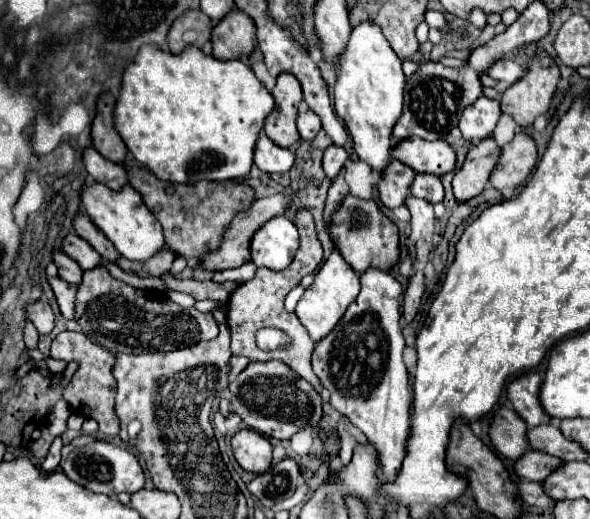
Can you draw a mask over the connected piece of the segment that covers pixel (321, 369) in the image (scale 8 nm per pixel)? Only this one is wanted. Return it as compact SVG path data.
M367 269L361 275L361 293L349 305L339 325L333 331L315 343L315 351L311 357L313 371L319 377L323 389L329 393L329 405L335 407L341 415L345 415L353 425L357 425L367 439L377 447L381 457L381 469L385 479L393 479L401 467L405 457L405 439L409 437L409 417L411 417L411 389L409 377L403 363L405 339L401 333L401 301L403 285L387 271Z

